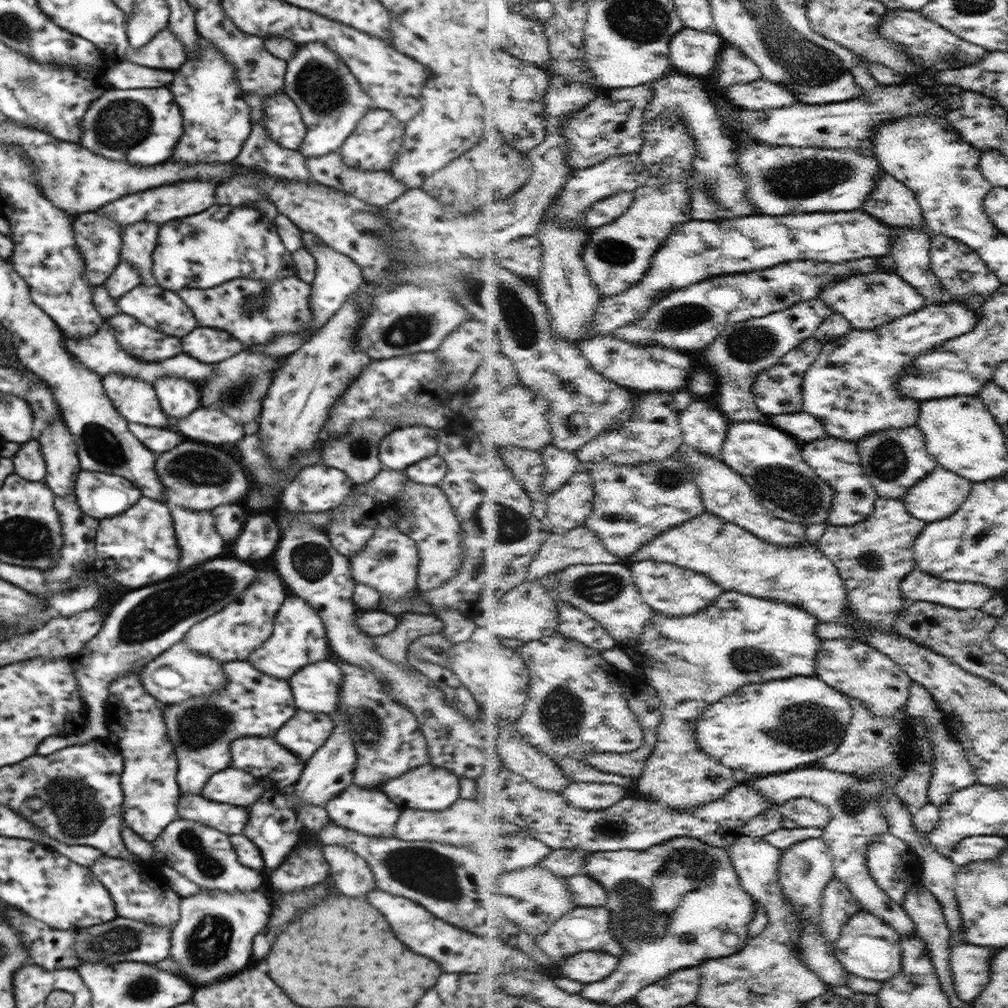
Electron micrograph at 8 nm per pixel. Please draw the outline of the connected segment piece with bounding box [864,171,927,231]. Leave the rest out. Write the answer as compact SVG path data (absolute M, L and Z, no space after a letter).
M883 172L879 186L864 210L892 226L918 231L927 228L927 220L920 199L911 186L896 176Z

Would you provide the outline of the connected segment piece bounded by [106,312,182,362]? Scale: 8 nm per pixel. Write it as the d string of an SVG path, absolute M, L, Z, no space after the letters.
M119 312L107 318L106 323L118 344L136 360L161 362L182 352L178 338L148 328L128 314Z

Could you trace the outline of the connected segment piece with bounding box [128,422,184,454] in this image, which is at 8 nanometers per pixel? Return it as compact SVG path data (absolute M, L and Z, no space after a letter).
M129 422L128 428L153 453L162 454L168 452L184 441L184 436L173 430L172 427L148 428L148 426Z

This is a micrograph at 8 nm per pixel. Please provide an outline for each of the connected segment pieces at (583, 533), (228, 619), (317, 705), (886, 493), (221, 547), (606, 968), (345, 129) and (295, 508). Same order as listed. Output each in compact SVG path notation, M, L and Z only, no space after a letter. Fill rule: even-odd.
M579 526L566 532L552 532L551 537L540 549L539 556L532 563L529 580L540 581L550 573L557 573L573 564L580 563L621 563L620 556L616 556L589 526Z
M273 566L272 570L258 568L258 572L252 586L241 592L236 602L228 604L220 612L190 627L183 638L188 648L200 654L207 654L223 664L245 660L254 649L261 646L272 634L277 612L280 610L281 603L286 600L286 592L289 591L284 588L283 580ZM240 602L246 602L246 606Z
M326 659L307 664L288 681L300 710L316 714L337 712L343 670L332 661Z
M919 425L910 428L891 428L865 436L859 442L866 474L870 476L879 495L884 498L903 498L911 488L938 468L938 460L928 450L926 433Z
M172 505L168 506L181 550L179 572L220 557L226 550L226 542L217 533L211 512L194 512Z
M584 952L567 958L561 968L566 977L591 985L593 982L600 982L610 977L612 972L618 970L620 962L621 958L614 954Z
M324 41L298 44L295 56L287 61L284 80L283 92L296 103L307 128L298 150L306 158L338 152L358 121L375 106L347 64Z
M309 466L303 468L296 476L285 486L281 492L280 504L286 510L296 513L322 513L336 509L339 504L345 500L348 493L356 485L350 480L350 477L341 470L324 466Z

